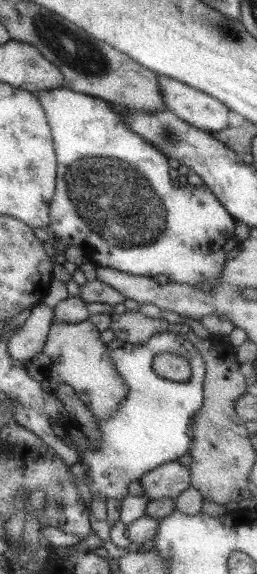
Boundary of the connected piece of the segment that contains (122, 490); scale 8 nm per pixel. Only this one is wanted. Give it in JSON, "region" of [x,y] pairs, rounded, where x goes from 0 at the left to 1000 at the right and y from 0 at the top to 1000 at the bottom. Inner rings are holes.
{"region":[[[630,578],[599,582],[564,599],[525,603],[521,599],[490,599],[463,591],[444,591],[428,603],[412,603],[420,624],[444,638],[444,645],[459,648],[459,655],[490,666],[498,683],[482,690],[482,697],[459,704],[459,711],[412,728],[412,732],[374,732],[374,746],[389,756],[389,767],[377,774],[350,767],[335,772],[296,775],[304,786],[304,807],[315,808],[327,821],[327,838],[354,861],[374,868],[459,868],[471,871],[498,861],[498,843],[541,836],[545,829],[564,821],[588,821],[591,815],[623,812],[646,805],[693,801],[693,796],[735,787],[739,774],[747,774],[739,749],[739,735],[747,725],[763,721],[767,714],[794,704],[790,693],[790,660],[798,652],[798,639],[782,627],[778,617],[759,611],[739,596],[728,596],[708,585],[673,582],[669,578]],[[607,615],[669,615],[724,624],[743,643],[739,679],[724,679],[724,667],[716,666],[661,666],[638,659],[545,659],[545,631],[591,631]]]}

